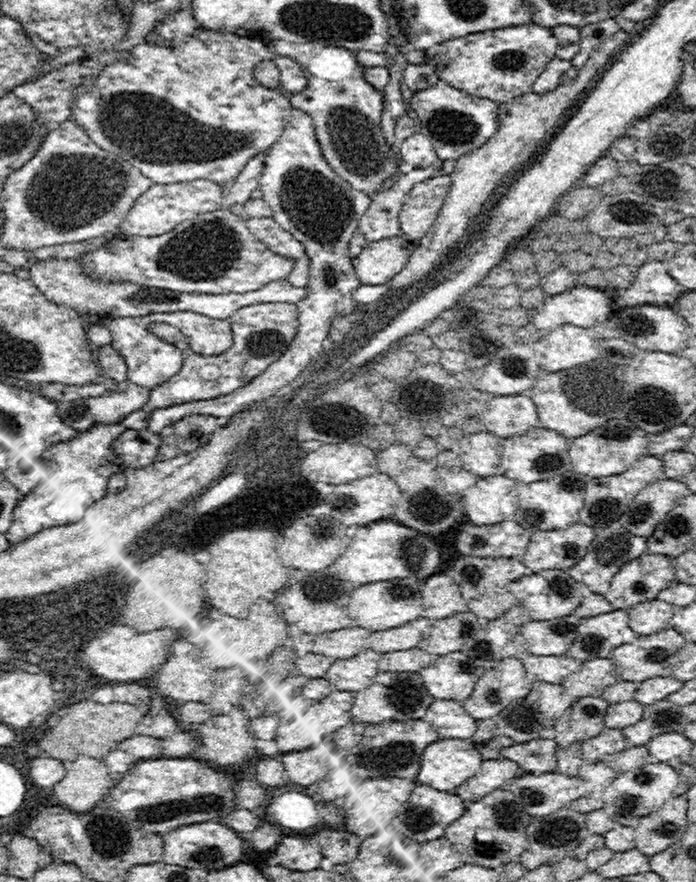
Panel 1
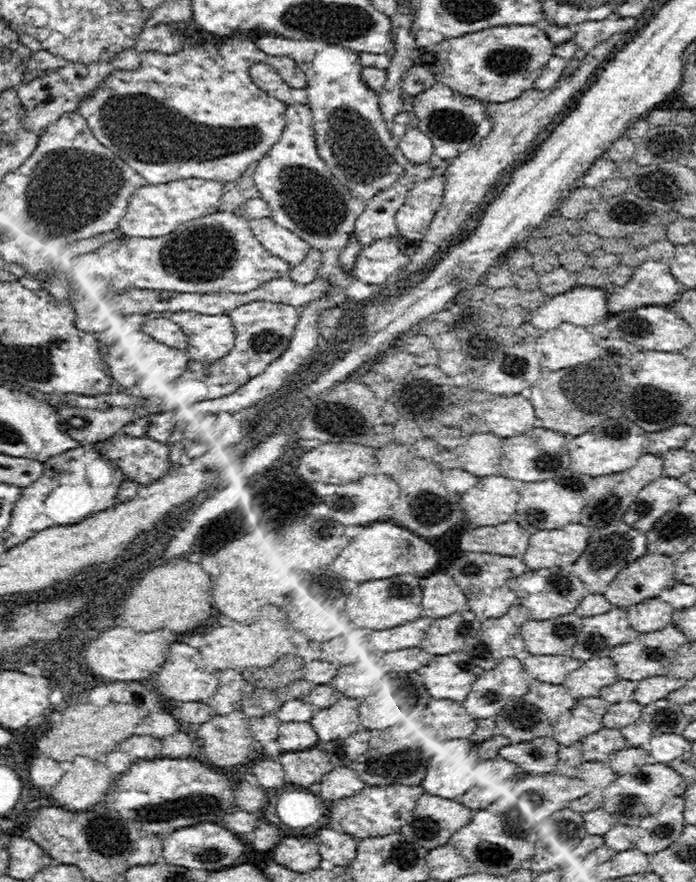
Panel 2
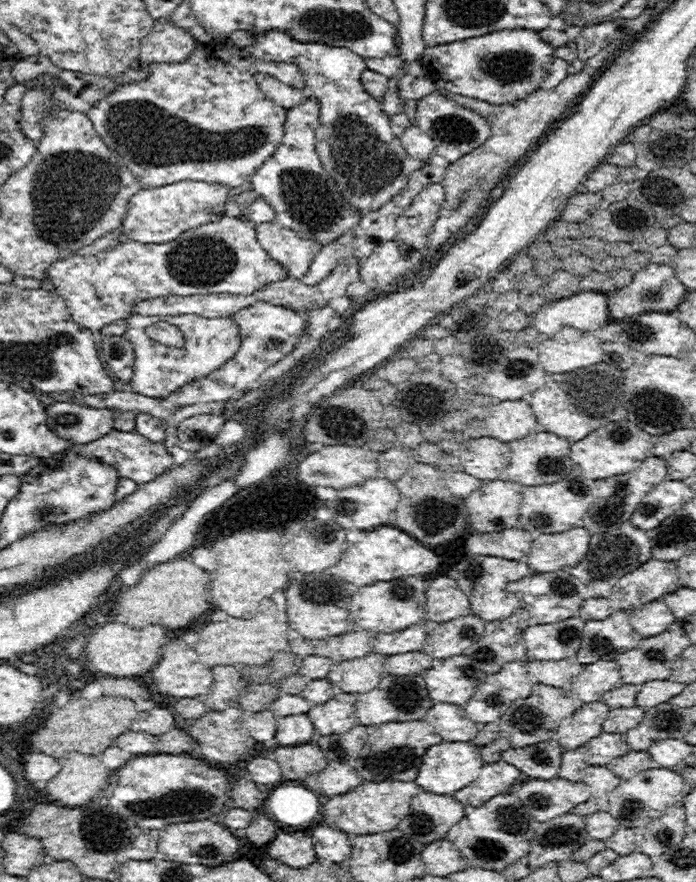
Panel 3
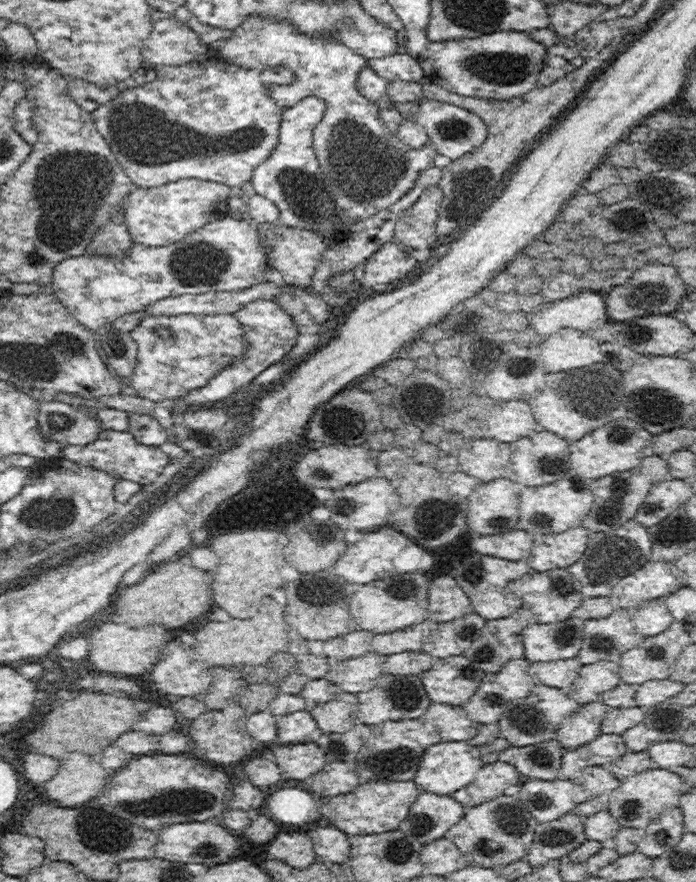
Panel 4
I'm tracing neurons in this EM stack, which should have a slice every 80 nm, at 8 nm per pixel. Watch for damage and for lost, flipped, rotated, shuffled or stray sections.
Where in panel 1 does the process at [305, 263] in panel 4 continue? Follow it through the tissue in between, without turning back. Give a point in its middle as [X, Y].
[278, 240]

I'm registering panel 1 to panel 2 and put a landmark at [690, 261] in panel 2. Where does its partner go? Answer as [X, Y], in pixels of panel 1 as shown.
[690, 261]

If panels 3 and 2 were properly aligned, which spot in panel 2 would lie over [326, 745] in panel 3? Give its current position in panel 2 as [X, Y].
[330, 749]

